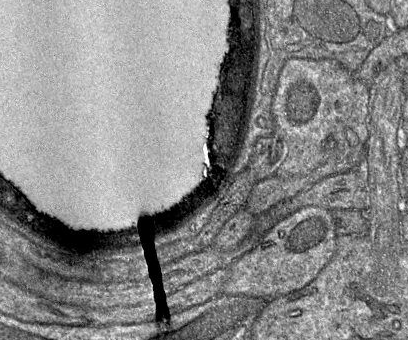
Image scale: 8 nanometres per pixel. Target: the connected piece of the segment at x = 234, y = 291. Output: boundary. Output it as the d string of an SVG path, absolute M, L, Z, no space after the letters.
M318 206L298 209L274 225L249 252L234 261L221 294L271 300L300 290L313 281L336 250L332 210Z

